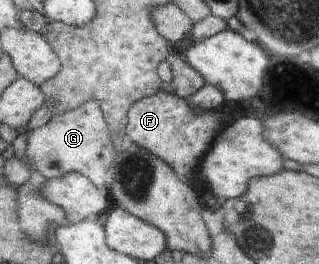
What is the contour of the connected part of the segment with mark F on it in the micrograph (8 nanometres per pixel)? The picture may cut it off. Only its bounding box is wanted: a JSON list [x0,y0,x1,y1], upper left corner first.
[123,91,226,179]

